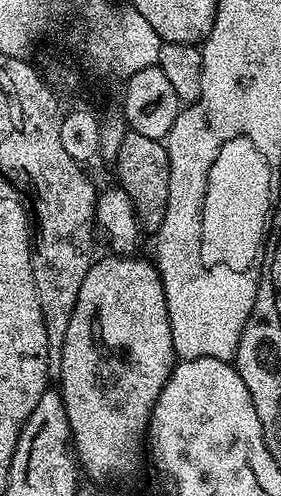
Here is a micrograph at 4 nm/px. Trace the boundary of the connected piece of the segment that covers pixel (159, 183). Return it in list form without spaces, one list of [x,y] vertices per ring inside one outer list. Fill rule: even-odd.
[[[128,130],[118,146],[114,161],[119,187],[130,194],[132,205],[136,208],[136,219],[145,233],[155,234],[160,231],[162,218],[166,218],[166,206],[170,202],[170,158],[163,140],[145,138],[143,134]]]

